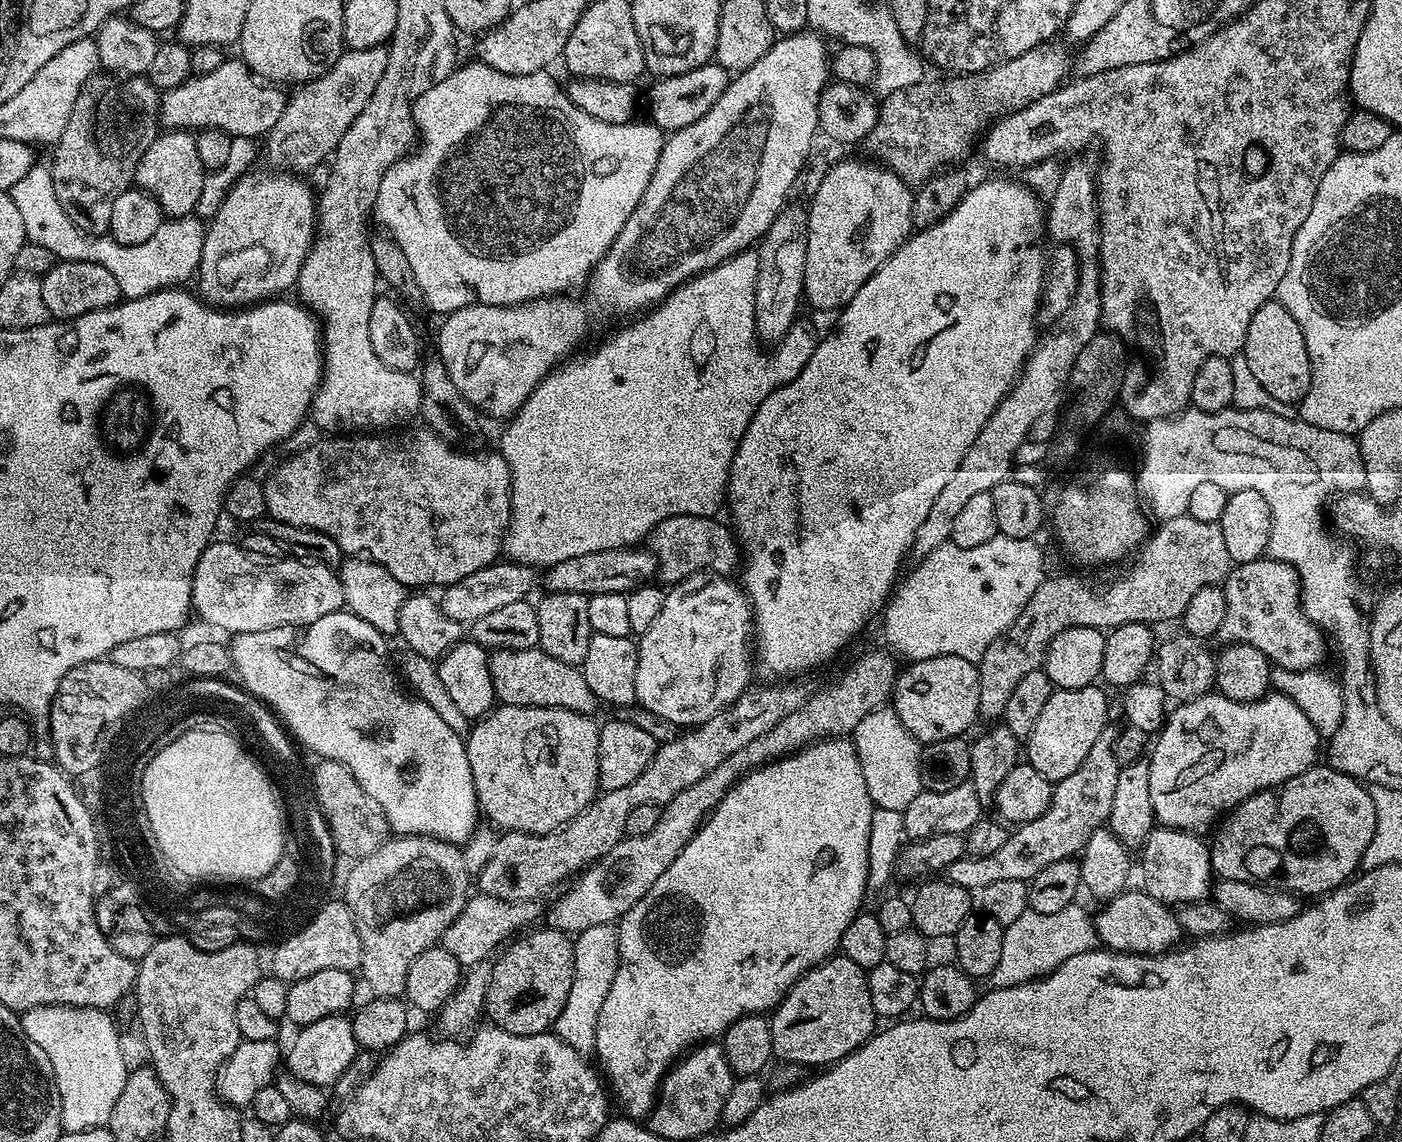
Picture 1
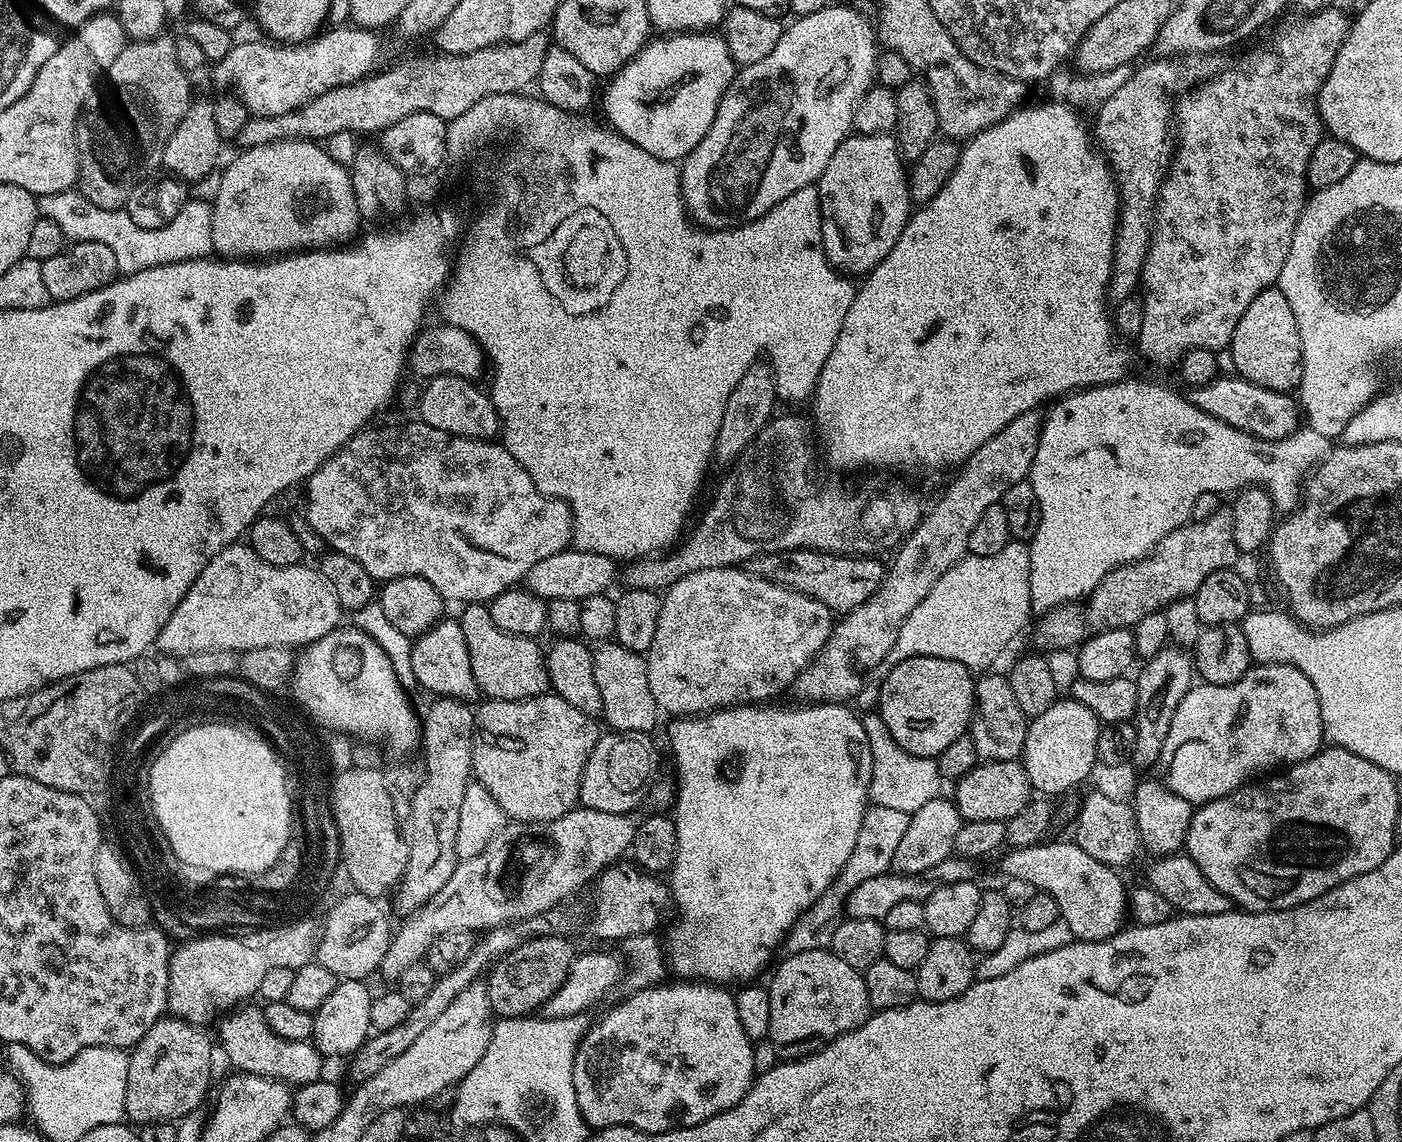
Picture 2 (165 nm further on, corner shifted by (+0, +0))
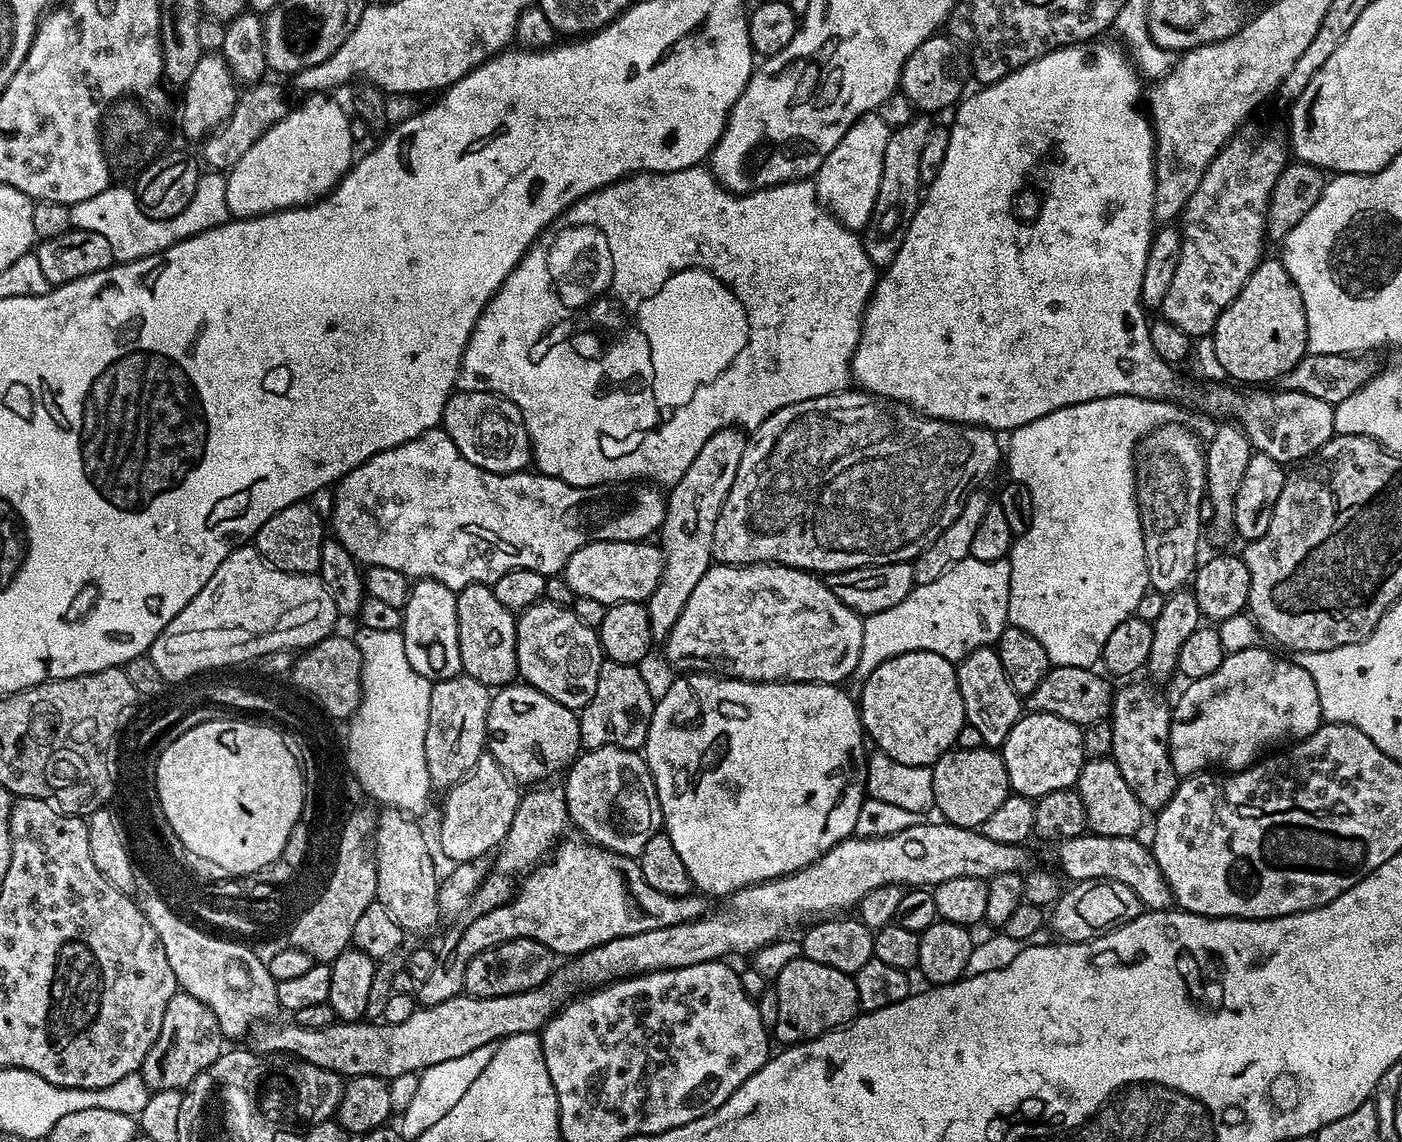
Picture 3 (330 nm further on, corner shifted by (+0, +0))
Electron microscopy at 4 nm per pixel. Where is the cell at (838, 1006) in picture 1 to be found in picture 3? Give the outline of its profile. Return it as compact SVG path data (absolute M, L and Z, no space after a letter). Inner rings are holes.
M803 955L783 966L775 976L774 989L778 996L778 1022L774 1036L784 1046L813 1040L815 1036L851 1024L861 1011L858 986L849 973L834 970L834 966L822 966L822 962L810 962Z

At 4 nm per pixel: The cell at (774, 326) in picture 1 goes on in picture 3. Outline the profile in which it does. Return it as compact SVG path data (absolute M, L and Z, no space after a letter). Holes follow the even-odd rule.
M732 426L714 433L702 450L698 450L698 458L690 462L690 470L686 470L686 474L671 485L667 493L664 521L658 533L658 547L664 553L664 565L658 586L654 586L654 594L650 594L646 602L653 641L663 642L670 630L674 630L674 622L678 622L678 614L682 614L686 598L690 598L694 586L698 586L698 578L702 578L714 563L714 526L726 502L726 494L730 494L730 486L734 486L734 474L738 474L738 462L742 462L746 443L745 437L739 434Z

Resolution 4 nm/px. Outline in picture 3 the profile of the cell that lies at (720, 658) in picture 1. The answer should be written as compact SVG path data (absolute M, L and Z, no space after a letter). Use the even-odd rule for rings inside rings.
M717 564L698 578L698 586L694 586L690 598L686 598L686 606L682 606L682 614L678 614L678 622L674 622L674 630L662 642L664 656L677 669L680 674L690 672L706 672L719 674L725 678L739 678L753 680L754 682L810 682L811 684L839 685L840 680L851 677L858 666L858 654L862 654L862 626L864 621L860 613L850 610L842 598L837 598L830 590L827 583L819 575L804 572L801 568L791 568L785 564Z

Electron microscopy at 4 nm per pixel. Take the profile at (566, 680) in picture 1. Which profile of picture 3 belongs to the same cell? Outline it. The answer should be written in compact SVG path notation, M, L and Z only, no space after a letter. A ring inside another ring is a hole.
M471 584L456 592L458 614L458 650L463 675L482 682L490 690L499 690L517 679L516 616L494 598L491 587Z

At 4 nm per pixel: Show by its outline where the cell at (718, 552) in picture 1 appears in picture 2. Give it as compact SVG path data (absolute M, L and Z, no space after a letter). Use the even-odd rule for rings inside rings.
M795 548L785 552L767 552L755 556L750 568L766 582L806 594L822 602L834 614L843 614L862 606L884 581L885 565L876 558L853 558L818 552L814 548Z

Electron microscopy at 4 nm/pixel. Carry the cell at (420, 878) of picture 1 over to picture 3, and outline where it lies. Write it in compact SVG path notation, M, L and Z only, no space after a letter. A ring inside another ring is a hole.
M463 674L454 678L437 680L433 683L428 707L428 721L424 738L424 754L428 773L432 779L433 789L447 790L460 783L468 775L486 752L486 717L488 717L488 701L490 689L482 682Z

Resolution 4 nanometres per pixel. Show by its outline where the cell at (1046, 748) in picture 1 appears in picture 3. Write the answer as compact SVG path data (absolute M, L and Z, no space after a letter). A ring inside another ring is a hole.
M1028 712L1010 730L1002 755L1008 787L1017 796L1039 798L1054 790L1073 787L1086 763L1081 725L1058 718L1058 714Z

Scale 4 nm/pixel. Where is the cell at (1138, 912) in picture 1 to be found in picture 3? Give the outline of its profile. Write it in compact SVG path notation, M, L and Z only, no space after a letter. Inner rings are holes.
M925 822L884 837L853 834L802 870L740 888L727 897L728 905L717 912L709 911L698 920L678 926L662 926L659 930L614 938L605 945L581 952L561 963L544 984L525 992L498 998L461 994L436 1005L417 1007L406 1022L397 1024L335 1022L324 1028L301 1028L289 1022L279 1028L276 1022L268 1022L251 1033L251 1047L261 1054L295 1054L303 1063L336 1072L341 1078L381 1076L390 1081L400 1074L421 1073L425 1068L438 1066L438 1062L450 1062L450 1058L462 1058L462 1054L470 1054L478 1046L495 1045L514 1034L539 1033L577 994L613 980L698 966L702 962L732 958L728 956L744 956L747 952L747 956L755 954L780 940L787 928L799 929L817 918L843 913L840 912L843 908L855 909L870 890L891 884L928 888L950 882L950 878L989 881L998 874L1023 873L1029 867L1027 847L994 842L975 828L939 823Z

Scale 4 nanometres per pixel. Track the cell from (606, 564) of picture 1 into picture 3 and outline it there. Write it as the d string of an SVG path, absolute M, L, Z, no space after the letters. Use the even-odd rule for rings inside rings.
M845 390L835 392L829 396L822 398L810 398L806 402L794 402L794 406L782 406L782 410L775 412L770 418L766 418L766 422L762 422L762 426L758 426L747 437L744 445L744 453L742 454L742 462L738 462L738 474L734 474L734 486L730 486L730 494L726 494L726 502L720 511L718 522L714 526L714 542L712 543L712 559L717 564L785 564L791 568L801 568L804 572L813 574L827 574L829 572L845 572L846 570L854 570L855 568L865 568L871 564L893 564L894 562L902 562L903 560L912 562L917 556L922 554L922 550L926 550L926 546L930 546L930 542L934 542L934 538L938 538L938 534L942 534L942 530L946 530L946 526L950 526L950 522L954 522L954 518L958 518L958 514L962 514L962 510L966 506L966 502L972 493L981 487L980 484L996 467L1001 467L1002 456L1000 460L1000 444L997 433L991 428L979 428L977 424L955 424L949 420L939 420L933 416L925 416L923 412L912 408L909 404L905 404L902 400L887 400L885 396L874 396L865 394L863 391Z

